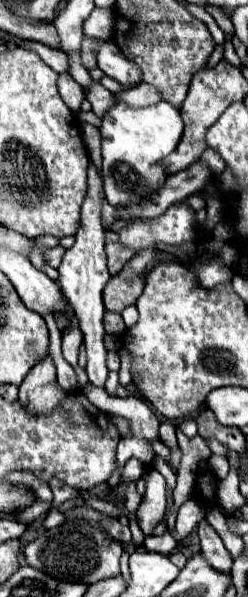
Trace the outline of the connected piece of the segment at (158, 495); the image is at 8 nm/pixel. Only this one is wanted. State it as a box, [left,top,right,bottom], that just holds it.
[137,470,165,536]

